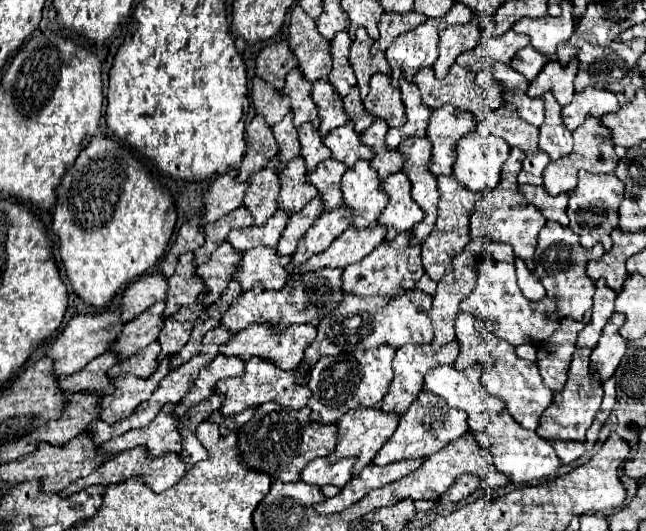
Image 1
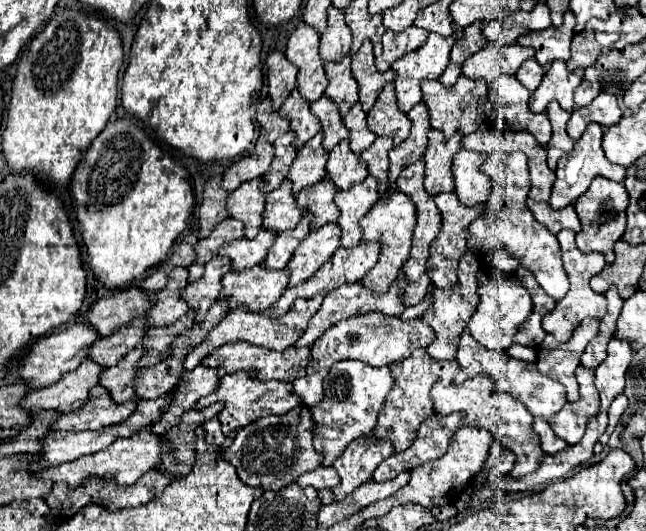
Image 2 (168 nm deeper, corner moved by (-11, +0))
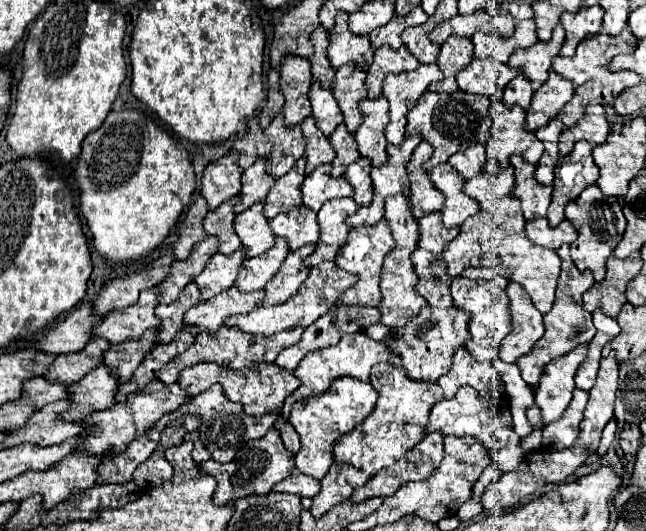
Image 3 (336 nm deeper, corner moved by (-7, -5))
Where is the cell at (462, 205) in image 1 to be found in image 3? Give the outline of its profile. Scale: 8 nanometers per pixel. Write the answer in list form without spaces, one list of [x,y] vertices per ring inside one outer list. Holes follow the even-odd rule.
[[[431,213],[423,219],[419,219],[419,245],[417,249],[411,253],[411,261],[415,265],[415,273],[417,273],[417,283],[415,283],[415,291],[431,305],[431,307],[451,307],[451,295],[449,295],[449,277],[447,277],[447,269],[443,263],[443,249],[445,245],[455,239],[459,233],[459,227],[443,227],[441,223],[441,215],[439,213]]]

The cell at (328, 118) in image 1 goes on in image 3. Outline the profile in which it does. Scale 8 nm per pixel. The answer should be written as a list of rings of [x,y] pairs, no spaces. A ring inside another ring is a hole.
[[[307,117],[299,127],[303,131],[303,137],[307,139],[307,143],[305,143],[305,159],[307,159],[305,175],[311,175],[311,171],[315,171],[315,167],[331,163],[335,159],[335,151],[331,149],[329,139],[323,133],[319,133],[319,129],[315,127],[315,119]]]

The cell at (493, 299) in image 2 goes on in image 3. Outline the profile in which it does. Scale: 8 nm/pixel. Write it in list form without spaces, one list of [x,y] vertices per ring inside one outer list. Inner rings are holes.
[[[465,277],[451,279],[451,297],[453,305],[467,311],[469,317],[469,341],[465,343],[465,349],[477,359],[477,361],[493,361],[499,351],[501,339],[511,331],[511,315],[509,315],[509,299],[507,293],[495,283],[495,281],[471,281]]]

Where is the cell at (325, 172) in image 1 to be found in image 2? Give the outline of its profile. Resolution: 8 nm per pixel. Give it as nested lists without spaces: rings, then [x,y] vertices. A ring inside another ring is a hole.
[[[329,178],[317,182],[315,186],[307,186],[307,190],[301,190],[297,204],[307,206],[307,210],[313,214],[311,228],[321,228],[323,224],[335,222],[339,218],[339,208],[333,202],[335,194],[335,184],[329,182]]]

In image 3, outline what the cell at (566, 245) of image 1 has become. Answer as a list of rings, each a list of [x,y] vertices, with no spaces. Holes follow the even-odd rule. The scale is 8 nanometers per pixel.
[[[563,245],[559,251],[559,257],[561,257],[561,275],[559,275],[559,285],[557,285],[557,297],[555,297],[555,303],[553,303],[553,309],[549,313],[543,315],[543,323],[545,323],[545,333],[543,337],[535,343],[535,347],[519,357],[515,363],[517,367],[521,369],[521,377],[523,381],[535,391],[539,387],[539,377],[543,375],[543,369],[549,361],[573,351],[577,345],[581,343],[589,343],[589,339],[595,335],[595,327],[593,327],[593,321],[591,321],[591,313],[587,313],[583,309],[583,301],[581,301],[581,295],[595,283],[593,277],[585,271],[577,271],[577,267],[573,267],[573,261],[569,257],[569,245]]]

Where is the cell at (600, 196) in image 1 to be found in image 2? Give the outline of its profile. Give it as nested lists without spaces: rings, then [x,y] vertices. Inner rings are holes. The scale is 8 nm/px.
[[[595,178],[589,186],[589,190],[575,202],[575,210],[579,214],[579,220],[583,224],[583,230],[577,234],[577,246],[581,252],[603,252],[607,262],[615,260],[613,246],[625,232],[627,222],[627,210],[629,206],[629,194],[627,188],[621,182],[613,182],[609,178]]]

